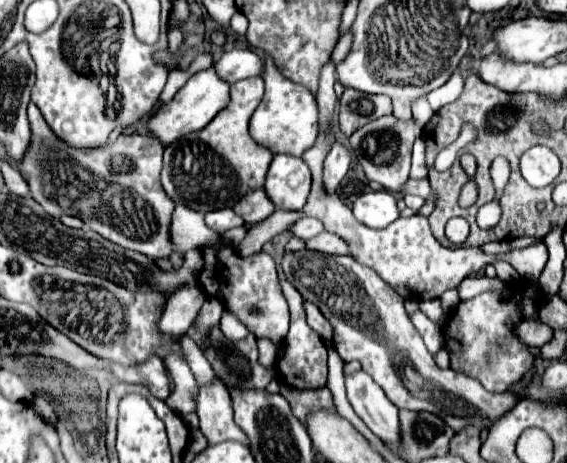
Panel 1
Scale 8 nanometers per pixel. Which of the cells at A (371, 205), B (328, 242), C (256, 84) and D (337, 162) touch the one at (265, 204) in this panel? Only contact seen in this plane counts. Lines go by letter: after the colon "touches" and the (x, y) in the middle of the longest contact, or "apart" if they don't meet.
A: apart
B: apart
C: touches (246, 194)
D: apart

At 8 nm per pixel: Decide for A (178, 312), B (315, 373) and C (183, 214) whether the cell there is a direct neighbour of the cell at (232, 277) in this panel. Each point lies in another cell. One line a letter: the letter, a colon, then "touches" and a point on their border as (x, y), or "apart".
A: touches (202, 288)
B: touches (288, 308)
C: touches (210, 245)

